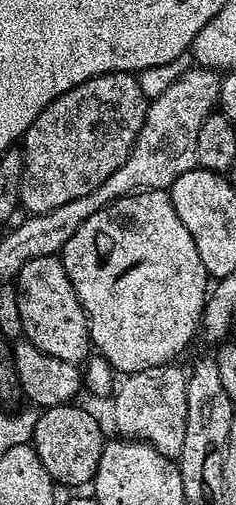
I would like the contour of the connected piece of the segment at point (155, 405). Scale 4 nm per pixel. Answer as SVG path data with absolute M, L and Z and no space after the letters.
M167 364L165 366L150 366L136 374L125 375L116 386L114 398L114 426L119 430L121 437L126 440L137 440L148 442L154 449L159 450L162 455L171 460L182 457L184 448L184 432L186 431L188 378L182 375L178 364Z

